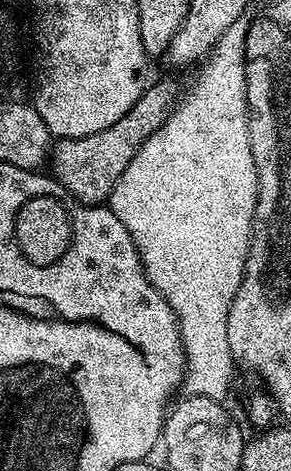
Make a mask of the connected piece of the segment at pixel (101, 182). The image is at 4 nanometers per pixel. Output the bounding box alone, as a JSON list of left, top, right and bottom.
[51,80,179,205]

